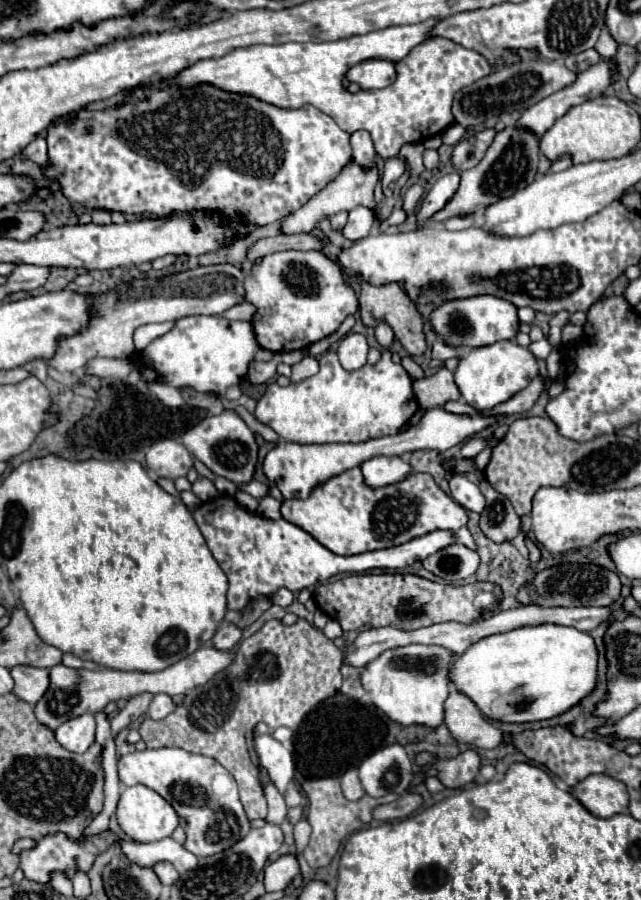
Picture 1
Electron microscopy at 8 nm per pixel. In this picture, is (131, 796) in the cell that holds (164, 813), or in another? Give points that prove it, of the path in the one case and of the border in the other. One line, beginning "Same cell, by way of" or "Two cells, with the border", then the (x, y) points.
Same cell, by way of (142, 810)

